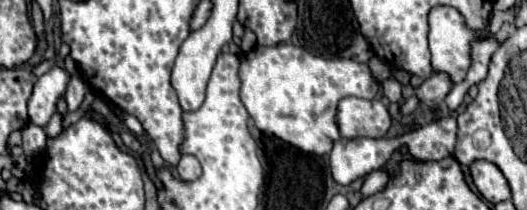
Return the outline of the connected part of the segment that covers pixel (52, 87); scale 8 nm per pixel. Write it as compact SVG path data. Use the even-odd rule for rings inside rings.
M53 67L51 71L47 71L37 79L27 103L31 123L39 127L47 127L51 115L57 111L59 97L65 95L67 83L69 83L69 75L65 73L65 69L59 67Z

